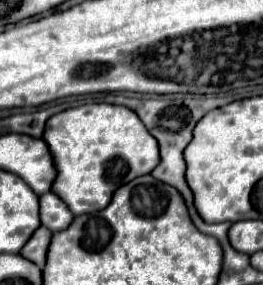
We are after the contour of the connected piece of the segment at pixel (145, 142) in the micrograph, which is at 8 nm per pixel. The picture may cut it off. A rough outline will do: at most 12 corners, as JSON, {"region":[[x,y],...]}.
{"region":[[125,106],[51,116],[43,140],[75,216],[159,164]]}

